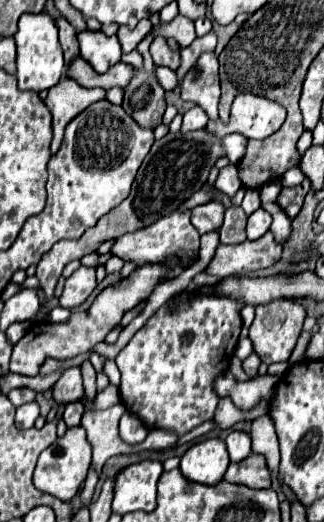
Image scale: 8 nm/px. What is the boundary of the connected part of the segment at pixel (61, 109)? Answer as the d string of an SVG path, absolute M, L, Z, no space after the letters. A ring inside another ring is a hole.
M61 80L57 86L53 86L45 98L45 106L53 114L53 142L51 152L55 154L61 146L65 126L69 120L73 120L79 112L83 112L89 104L105 98L103 88L83 88L75 80Z

